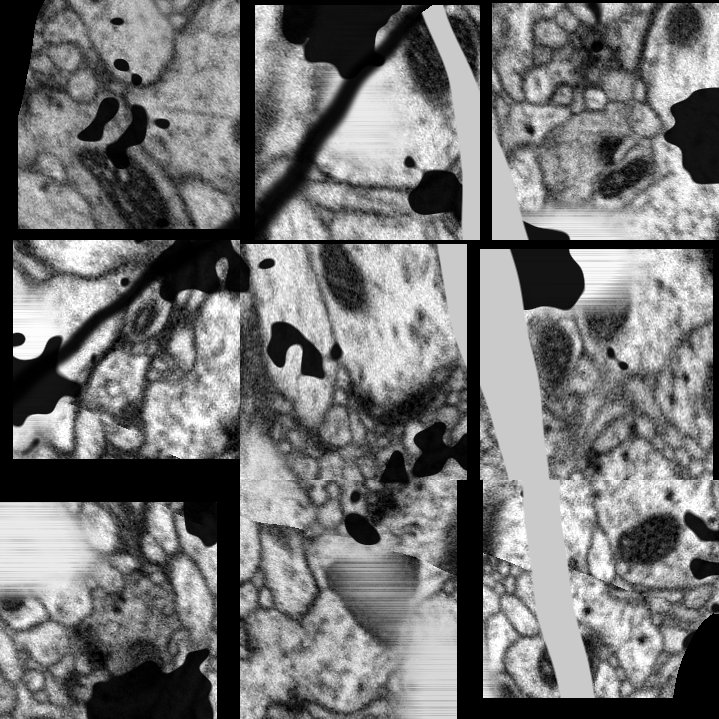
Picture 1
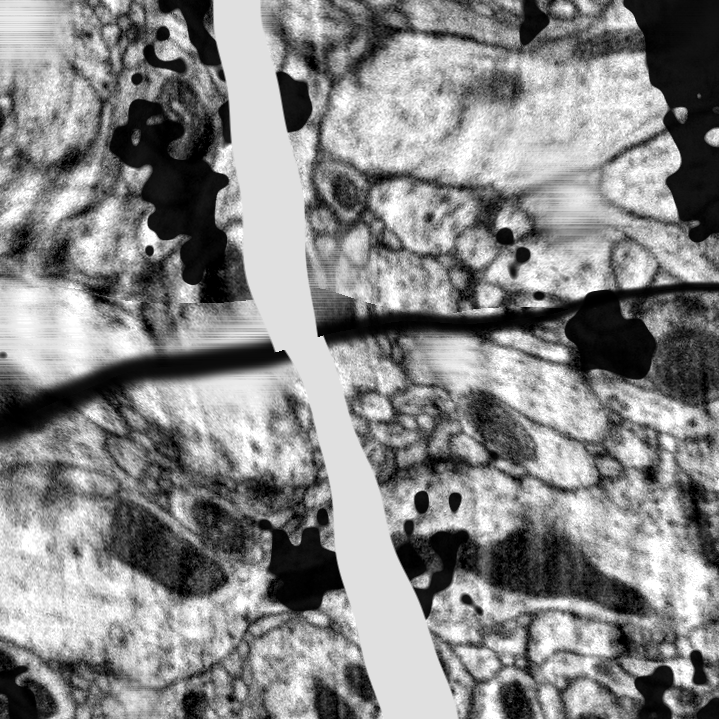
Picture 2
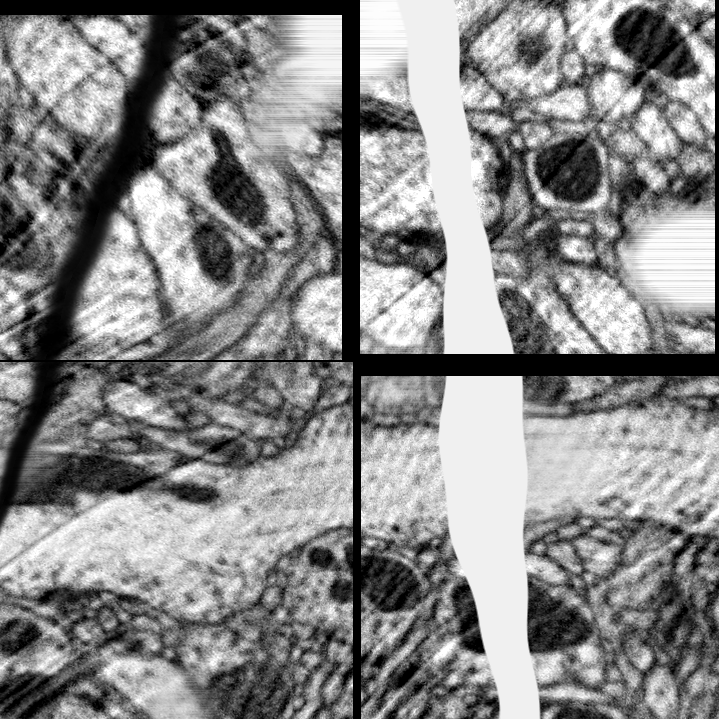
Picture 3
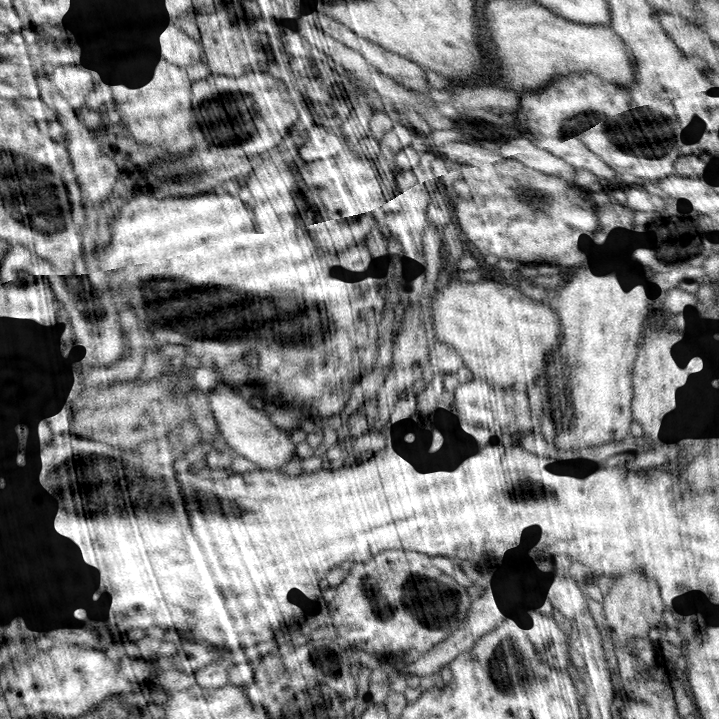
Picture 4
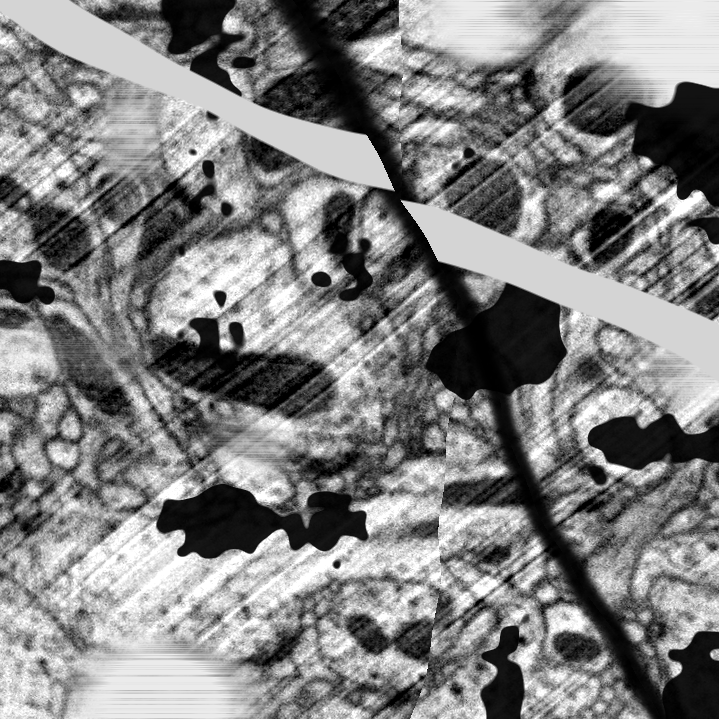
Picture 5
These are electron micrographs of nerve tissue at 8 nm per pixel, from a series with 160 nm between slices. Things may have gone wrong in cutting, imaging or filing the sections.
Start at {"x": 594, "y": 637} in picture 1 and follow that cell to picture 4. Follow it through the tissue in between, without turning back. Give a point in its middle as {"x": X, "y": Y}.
{"x": 633, "y": 606}

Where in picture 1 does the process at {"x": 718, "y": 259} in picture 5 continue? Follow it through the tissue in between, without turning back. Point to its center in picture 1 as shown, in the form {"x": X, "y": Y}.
{"x": 19, "y": 607}

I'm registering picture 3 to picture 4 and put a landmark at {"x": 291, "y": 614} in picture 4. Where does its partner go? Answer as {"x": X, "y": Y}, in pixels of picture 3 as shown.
{"x": 233, "y": 599}

